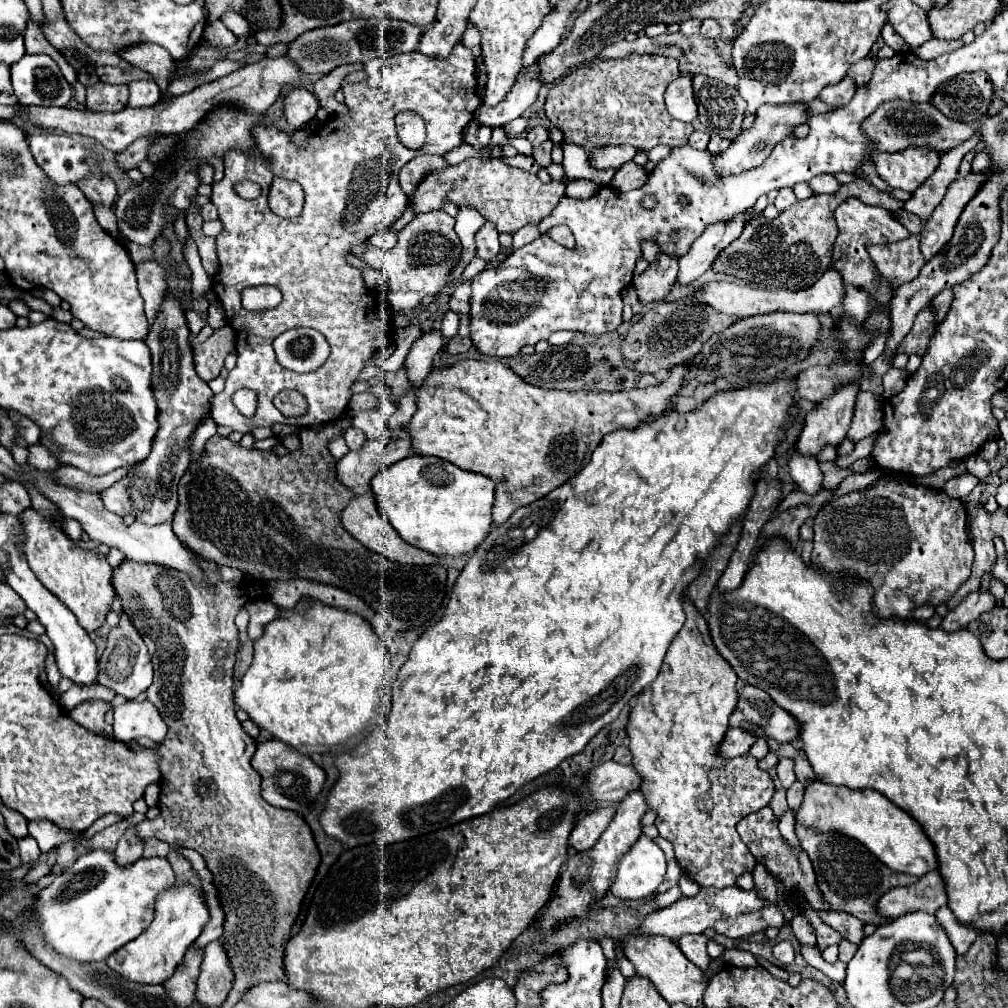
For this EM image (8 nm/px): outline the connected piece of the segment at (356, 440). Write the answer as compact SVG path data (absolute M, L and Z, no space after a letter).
M348 428L348 430L344 432L344 440L346 440L346 444L348 444L350 450L360 450L362 444L366 442L364 434L362 434L360 430L354 430L354 428Z

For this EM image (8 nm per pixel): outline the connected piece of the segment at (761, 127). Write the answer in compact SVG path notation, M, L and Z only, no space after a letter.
M780 104L780 106L760 106L758 112L756 112L756 120L754 120L754 126L740 134L730 146L728 150L724 150L722 154L718 154L718 160L716 160L716 166L718 166L718 172L722 174L740 174L748 168L754 168L756 164L760 164L762 160L768 158L768 152L772 152L772 148L780 142L780 140L786 140L788 136L792 136L792 128L796 124L802 124L806 122L808 116L804 112L804 104Z

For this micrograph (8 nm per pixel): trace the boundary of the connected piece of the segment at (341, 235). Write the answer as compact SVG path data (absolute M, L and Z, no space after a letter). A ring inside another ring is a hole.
M458 44L450 58L446 60L436 60L428 58L422 52L414 50L408 54L392 56L392 58L376 58L364 64L366 78L362 82L346 82L342 84L344 92L344 102L348 106L348 116L330 116L310 138L306 148L294 148L290 144L290 134L280 132L272 126L258 128L256 130L256 148L260 148L262 156L272 158L272 166L268 166L264 160L256 156L244 156L244 152L228 152L224 158L224 178L218 184L212 184L212 202L218 208L220 222L224 224L224 230L218 234L218 260L220 260L220 270L212 278L212 292L218 296L220 306L226 312L226 318L230 320L232 328L236 330L236 354L238 362L234 370L228 372L226 378L226 388L212 398L212 410L210 416L216 424L226 424L232 430L240 434L248 434L254 428L268 428L274 422L282 424L292 424L296 428L308 428L308 426L320 426L334 422L346 414L348 400L350 400L350 386L358 378L360 370L364 368L364 362L388 342L388 330L392 326L392 312L384 306L380 306L370 298L368 288L362 282L360 270L352 268L346 264L344 256L350 252L354 244L362 244L374 230L384 230L394 224L402 216L402 212L408 206L408 196L402 192L398 186L398 172L400 168L410 162L416 156L422 154L436 154L444 156L446 152L458 148L464 142L464 130L468 122L474 118L476 108L480 106L480 98L476 94L476 62L472 54ZM396 106L402 106L402 110L412 110L422 116L426 124L426 144L420 150L408 150L406 146L400 144L396 138ZM280 176L286 180L296 180L304 188L306 202L304 210L296 218L280 218L268 208L268 190L272 184L272 178ZM250 180L260 184L262 194L254 200L244 200L236 194L234 186L236 182ZM248 286L276 286L282 292L282 302L276 308L270 310L256 310L248 312L240 304L240 292ZM308 326L318 332L322 332L332 348L330 360L316 372L308 374L296 374L286 368L282 368L274 360L274 350L272 350L272 340L286 332L288 328L300 328ZM238 388L250 388L258 394L258 410L252 418L246 418L236 412L232 404L232 394ZM282 390L296 390L300 392L306 402L308 402L308 412L296 418L286 418L284 414L278 412L274 406L274 396Z

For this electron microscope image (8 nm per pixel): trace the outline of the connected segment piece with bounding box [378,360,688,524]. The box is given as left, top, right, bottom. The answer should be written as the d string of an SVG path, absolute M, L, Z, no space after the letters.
M460 360L446 368L432 368L422 386L414 386L408 378L406 366L396 372L382 370L378 376L384 386L390 388L390 402L398 406L400 398L406 394L416 396L418 410L412 420L402 428L404 434L412 440L412 450L418 454L428 454L444 458L462 470L472 470L490 476L496 482L496 502L492 518L496 524L502 524L510 514L534 500L546 496L572 476L576 476L586 462L590 460L594 448L600 440L620 428L636 428L644 420L664 412L668 408L670 396L674 396L684 380L688 362L674 366L670 376L654 388L644 390L622 390L622 392L566 392L566 390L544 390L528 384L520 378L508 364L502 362L482 362L482 360Z

